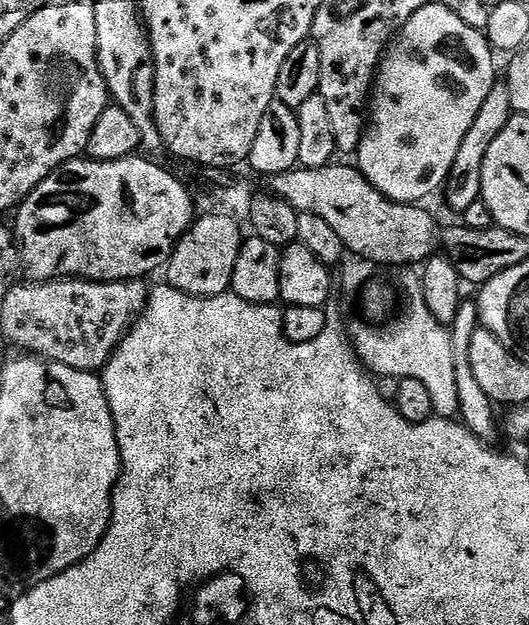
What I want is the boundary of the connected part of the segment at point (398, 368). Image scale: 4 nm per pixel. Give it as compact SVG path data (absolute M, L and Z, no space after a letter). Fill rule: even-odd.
M416 278L405 282L407 306L401 318L389 326L376 326L371 322L350 327L350 339L357 352L357 358L374 375L415 378L431 393L434 415L438 419L454 419L458 414L459 392L456 385L453 342L450 329L439 322L427 307L422 286Z

